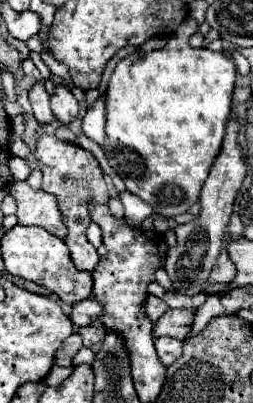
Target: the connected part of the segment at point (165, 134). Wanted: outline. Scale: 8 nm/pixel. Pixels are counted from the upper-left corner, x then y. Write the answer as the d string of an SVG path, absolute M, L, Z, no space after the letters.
M188 17L177 32L168 37L167 46L147 54L129 54L117 66L107 86L107 126L105 126L105 156L111 168L123 178L127 190L151 204L165 218L185 214L199 202L199 194L207 174L223 146L225 128L231 114L231 94L237 68L221 52L207 48L191 48L189 38L198 24Z

